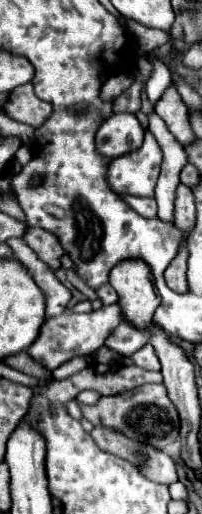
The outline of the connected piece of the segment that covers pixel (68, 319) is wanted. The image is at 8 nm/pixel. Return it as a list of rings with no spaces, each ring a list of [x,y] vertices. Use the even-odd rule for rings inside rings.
[[[111,304],[111,306],[103,306],[95,312],[89,314],[73,314],[73,312],[63,312],[63,316],[53,316],[47,318],[45,324],[41,326],[41,332],[37,336],[37,340],[31,344],[29,352],[31,356],[35,356],[35,360],[39,360],[45,368],[57,368],[63,362],[75,358],[75,356],[91,356],[99,346],[105,344],[107,336],[115,330],[115,326],[119,326],[123,320],[123,312],[119,304]]]

